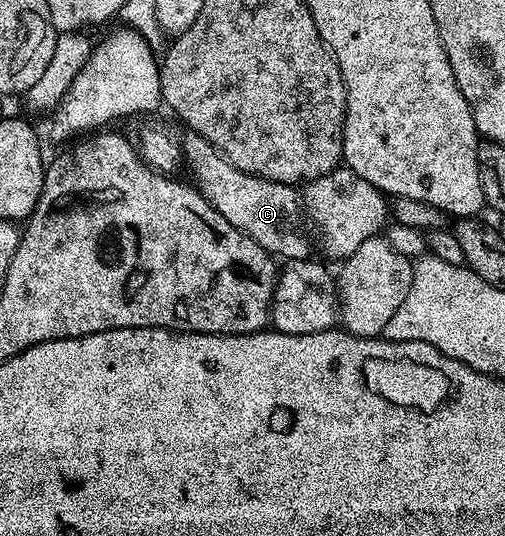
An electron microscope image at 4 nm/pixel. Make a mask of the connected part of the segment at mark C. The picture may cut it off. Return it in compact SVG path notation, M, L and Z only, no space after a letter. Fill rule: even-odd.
M195 134L185 137L182 140L182 152L187 163L188 160L192 163L192 172L196 175L195 187L212 203L214 210L218 210L218 214L222 214L222 218L230 222L230 226L254 238L258 246L281 261L306 260L313 255L307 234L300 232L302 200L293 185L279 184L261 176L246 174L220 155L214 145L206 142L206 138Z

